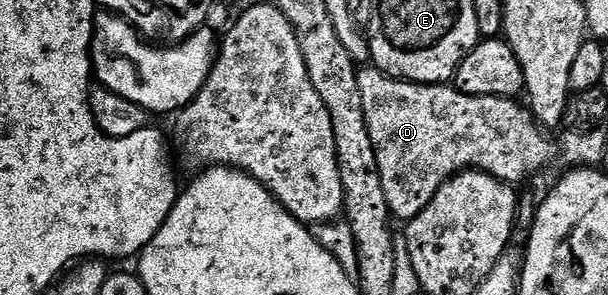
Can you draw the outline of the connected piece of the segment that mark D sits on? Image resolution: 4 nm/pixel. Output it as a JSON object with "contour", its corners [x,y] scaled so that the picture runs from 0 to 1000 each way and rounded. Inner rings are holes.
{"contour":[[[617,231],[604,234],[594,234],[586,268],[595,312],[595,366],[602,380],[609,475],[622,529],[628,651],[635,651],[635,692],[646,742],[684,739],[688,719],[694,719],[701,692],[714,678],[720,637],[763,576],[791,576],[796,590],[811,590],[826,617],[849,624],[867,583],[868,563],[875,576],[888,576],[908,529],[911,536],[911,481],[900,468],[903,458],[880,410],[868,407],[863,427],[842,414],[855,386],[844,336],[763,319],[743,285],[701,292],[694,278],[641,264]]]}

